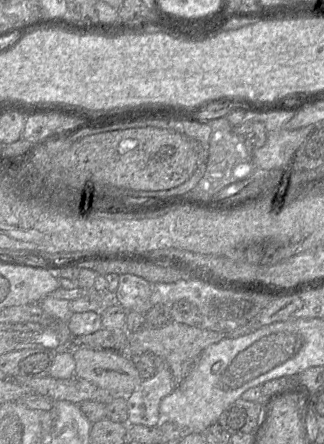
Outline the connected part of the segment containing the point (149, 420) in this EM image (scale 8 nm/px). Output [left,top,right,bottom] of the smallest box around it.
[126,365,175,427]

